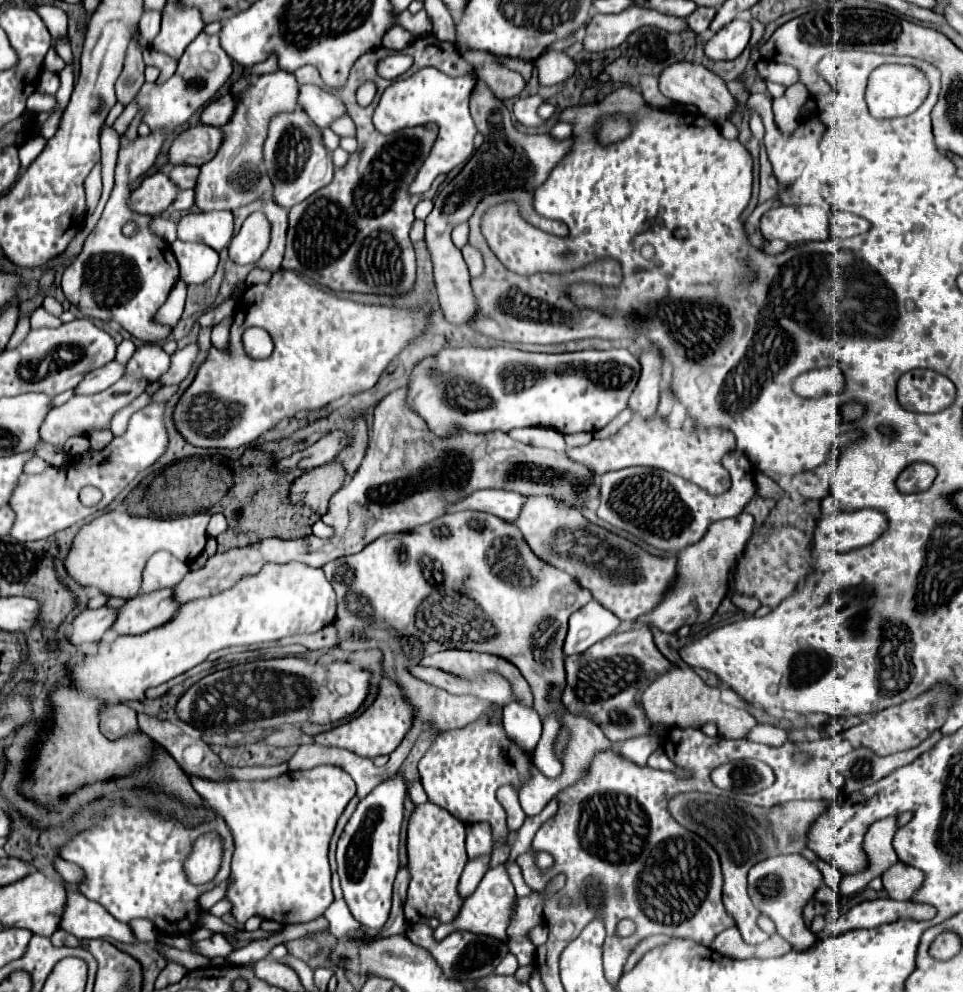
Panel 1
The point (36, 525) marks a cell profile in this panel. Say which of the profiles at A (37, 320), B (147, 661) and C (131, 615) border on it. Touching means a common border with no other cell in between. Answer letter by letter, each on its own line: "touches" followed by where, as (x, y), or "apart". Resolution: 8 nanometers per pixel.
A: apart
B: apart
C: apart

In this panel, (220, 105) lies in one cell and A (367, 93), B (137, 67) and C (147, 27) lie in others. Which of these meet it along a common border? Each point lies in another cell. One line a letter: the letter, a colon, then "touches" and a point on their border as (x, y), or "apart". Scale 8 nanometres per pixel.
A: apart
B: apart
C: apart

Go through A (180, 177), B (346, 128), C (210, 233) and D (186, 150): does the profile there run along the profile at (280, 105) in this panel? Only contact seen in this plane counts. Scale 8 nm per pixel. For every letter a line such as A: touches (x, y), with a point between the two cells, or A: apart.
A: touches (197, 178)
B: apart
C: touches (216, 210)
D: touches (218, 149)

